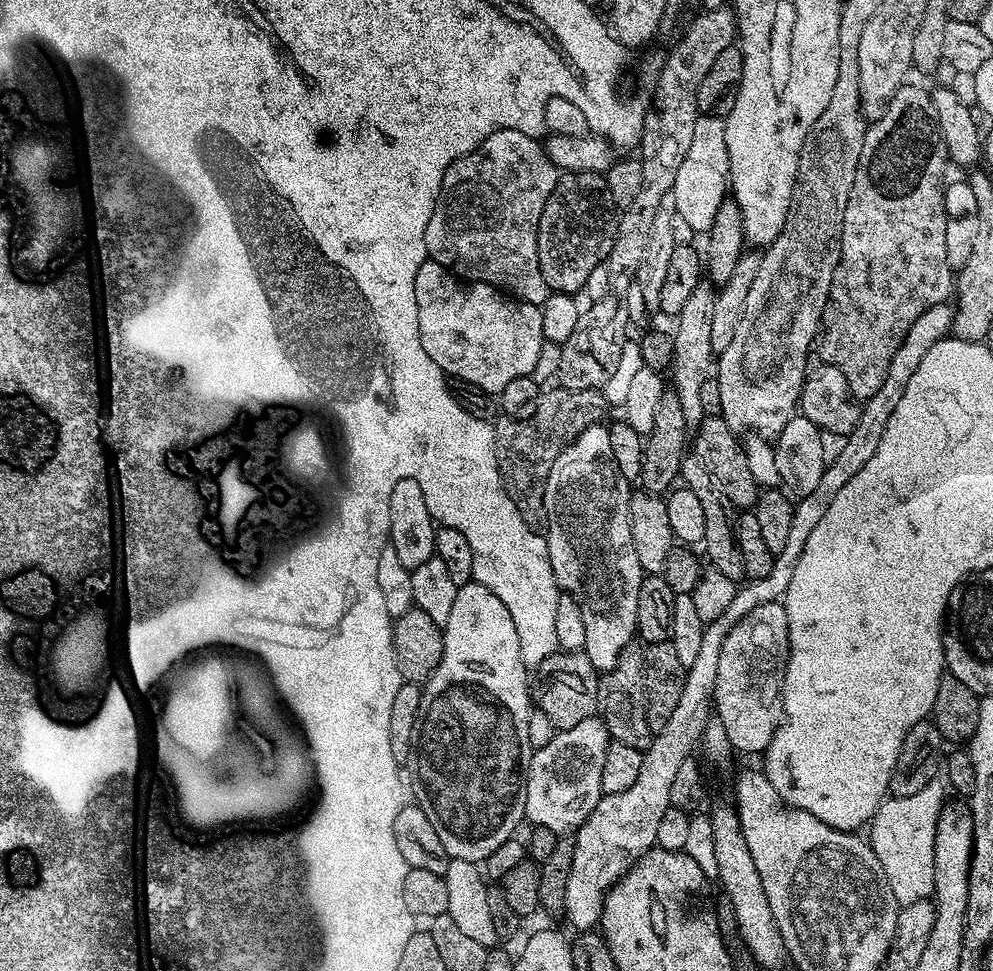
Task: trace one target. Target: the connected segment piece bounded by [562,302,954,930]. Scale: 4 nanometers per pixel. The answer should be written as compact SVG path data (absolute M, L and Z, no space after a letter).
M948 302L932 306L916 319L914 326L910 326L906 338L902 338L902 346L898 346L894 358L890 360L886 382L882 382L878 394L871 396L863 405L858 426L854 426L854 430L846 436L842 454L834 462L825 464L818 486L803 493L799 497L800 501L795 501L786 546L782 546L782 554L774 557L770 574L766 574L766 578L748 580L744 584L745 588L744 585L737 587L730 606L726 606L726 610L722 610L718 618L705 623L702 646L699 647L694 664L688 666L684 673L682 695L678 698L670 719L666 721L666 726L662 726L662 730L653 735L652 745L644 752L642 770L638 770L638 782L634 782L630 790L601 796L598 806L586 818L586 822L576 829L570 878L564 887L562 909L563 915L568 915L569 922L573 924L573 929L592 930L599 925L600 916L604 913L604 897L608 895L609 888L613 888L636 865L636 861L656 844L659 822L670 806L670 786L674 786L674 777L677 776L682 762L690 759L695 748L697 751L710 719L712 691L718 678L718 658L722 654L722 642L726 642L726 634L730 634L732 627L750 610L763 604L775 604L783 597L784 591L790 586L794 566L798 566L798 558L806 546L806 538L810 538L814 526L818 526L818 521L825 516L838 490L842 490L842 486L846 486L846 482L850 482L850 478L854 478L854 474L858 474L858 470L862 470L862 466L870 462L874 450L878 450L878 442L886 430L886 422L890 422L894 406L898 406L898 401L902 399L902 390L906 390L914 370L918 370L918 362L926 358L926 350L930 350L930 346L945 339L951 331L953 311L953 305Z

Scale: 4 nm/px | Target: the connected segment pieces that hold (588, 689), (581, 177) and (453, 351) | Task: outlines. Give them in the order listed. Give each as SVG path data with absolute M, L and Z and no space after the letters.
M557 650L552 655L547 656L537 668L534 669L534 675L530 680L530 700L534 705L535 711L546 714L546 718L550 718L550 722L557 730L569 728L570 726L578 726L578 722L586 722L593 719L597 715L596 711L596 686L597 677L594 675L593 669L590 667L587 656L579 651L566 652Z
M599 172L563 173L546 202L539 219L538 264L551 293L557 295L577 295L585 289L588 276L597 265L607 261L616 241L617 217L610 198L607 177Z
M427 258L421 259L418 270L412 273L412 303L417 314L423 352L449 377L457 376L484 392L496 394L502 386L506 386L506 382L514 382L514 378L532 376L535 373L540 350L546 346L542 311L537 305L509 298L489 284L465 282L453 276L438 262Z

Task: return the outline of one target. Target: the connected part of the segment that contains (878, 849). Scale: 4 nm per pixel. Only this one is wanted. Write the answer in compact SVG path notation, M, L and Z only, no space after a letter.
M928 787L911 800L896 801L889 804L877 817L873 850L884 860L887 869L886 882L894 894L897 904L913 904L927 900L933 895L934 851L932 850L932 823L939 807L940 792Z

